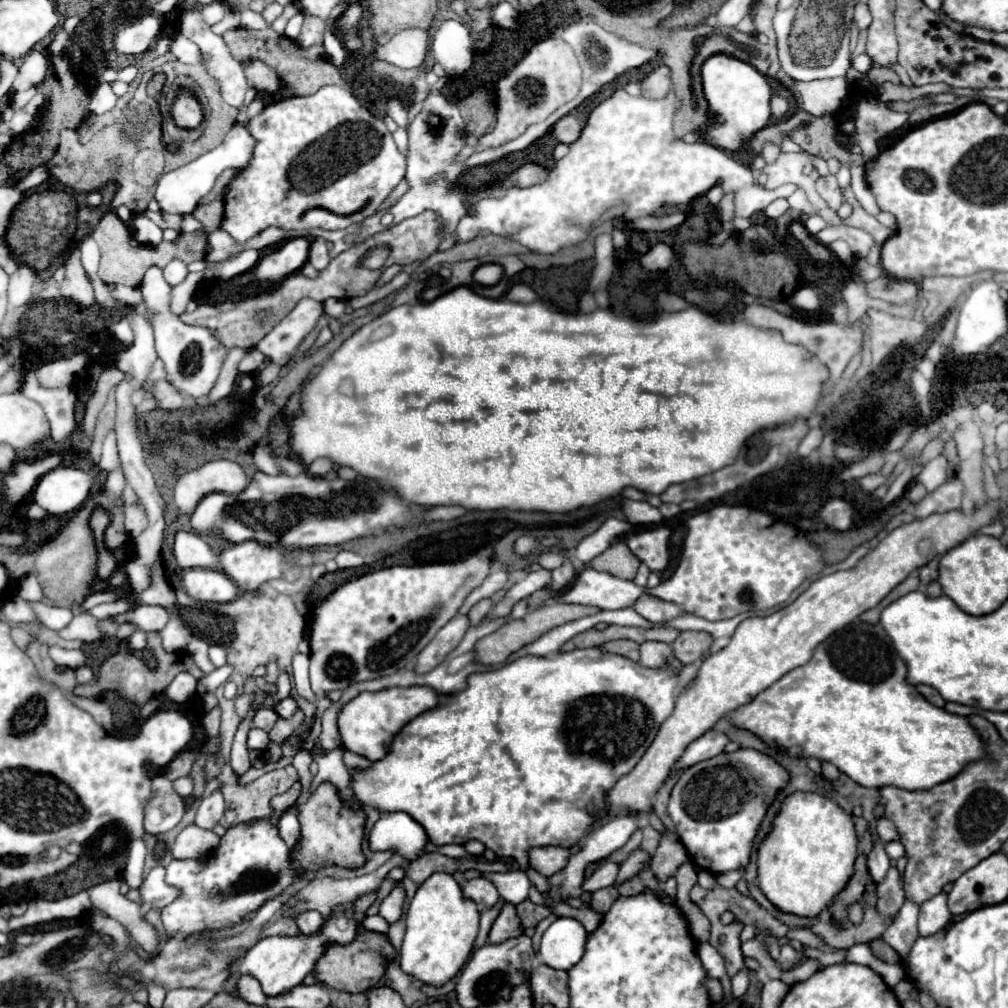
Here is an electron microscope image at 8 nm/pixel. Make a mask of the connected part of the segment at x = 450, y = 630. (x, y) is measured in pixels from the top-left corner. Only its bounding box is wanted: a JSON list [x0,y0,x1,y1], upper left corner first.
[414,614,470,674]

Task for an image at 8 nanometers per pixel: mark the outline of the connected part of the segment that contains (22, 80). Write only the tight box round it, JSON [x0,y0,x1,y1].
[12,51,45,92]

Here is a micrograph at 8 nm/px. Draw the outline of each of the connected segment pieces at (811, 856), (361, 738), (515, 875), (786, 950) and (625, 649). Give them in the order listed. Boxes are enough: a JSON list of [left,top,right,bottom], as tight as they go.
[[758,792,858,916],[338,686,438,762],[488,870,530,904],[778,944,798,970],[602,640,640,660]]

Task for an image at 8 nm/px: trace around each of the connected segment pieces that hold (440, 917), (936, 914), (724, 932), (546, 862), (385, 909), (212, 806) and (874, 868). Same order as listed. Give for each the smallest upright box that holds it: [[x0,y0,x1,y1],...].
[[400,874,480,986],[918,892,952,936],[707,912,744,978],[530,838,584,878],[380,882,406,922],[196,790,224,830],[868,842,890,884]]

